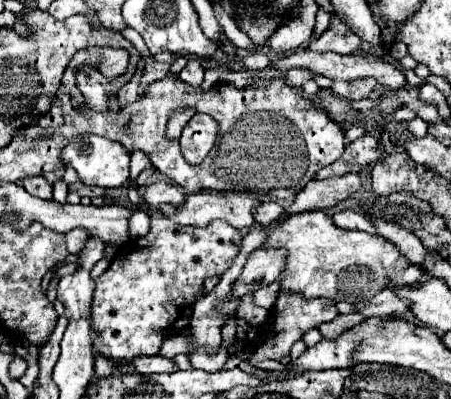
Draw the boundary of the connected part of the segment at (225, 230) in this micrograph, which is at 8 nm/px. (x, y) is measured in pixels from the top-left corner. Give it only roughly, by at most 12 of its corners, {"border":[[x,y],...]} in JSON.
{"border":[[176,185],[142,195],[148,235],[96,279],[94,351],[156,355],[188,329],[204,279],[242,243],[226,221],[180,227]]}

